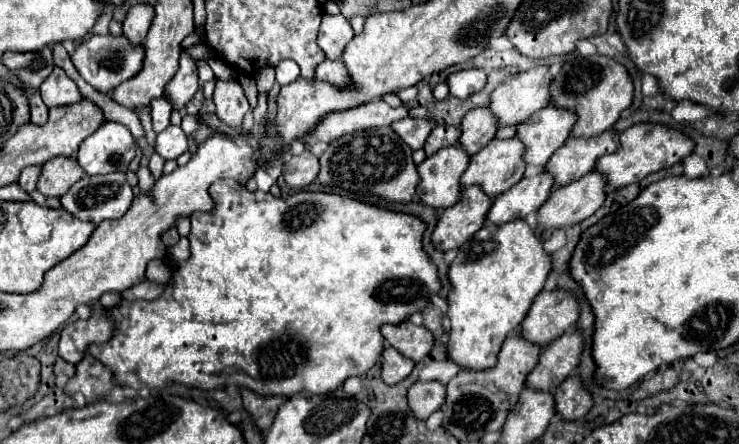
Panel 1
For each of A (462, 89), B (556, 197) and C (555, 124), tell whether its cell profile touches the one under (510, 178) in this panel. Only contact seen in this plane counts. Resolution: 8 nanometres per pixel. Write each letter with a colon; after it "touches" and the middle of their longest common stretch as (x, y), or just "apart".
A: apart
B: apart
C: touches (524, 146)

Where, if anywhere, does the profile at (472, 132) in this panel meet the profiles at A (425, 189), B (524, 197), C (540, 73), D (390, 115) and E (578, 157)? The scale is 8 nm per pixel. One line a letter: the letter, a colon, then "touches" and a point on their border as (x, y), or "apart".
A: touches (464, 148)
B: apart
C: touches (494, 116)
D: apart
E: apart

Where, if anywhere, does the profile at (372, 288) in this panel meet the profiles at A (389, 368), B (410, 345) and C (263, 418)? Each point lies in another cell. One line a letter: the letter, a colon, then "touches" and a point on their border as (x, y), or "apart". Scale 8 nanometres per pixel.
A: touches (381, 352)
B: touches (387, 324)
C: touches (262, 393)

